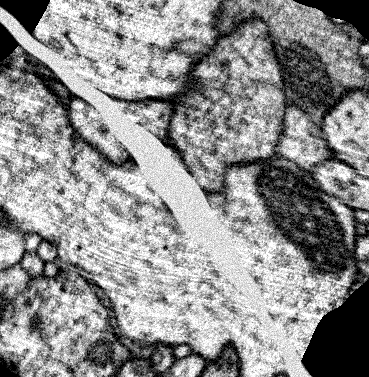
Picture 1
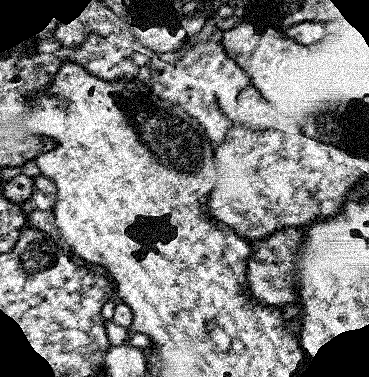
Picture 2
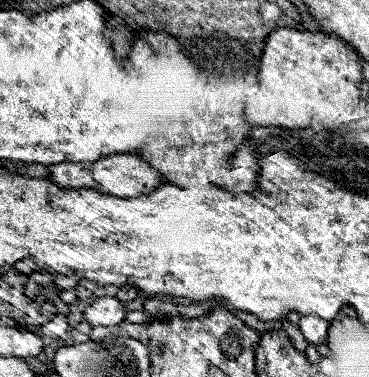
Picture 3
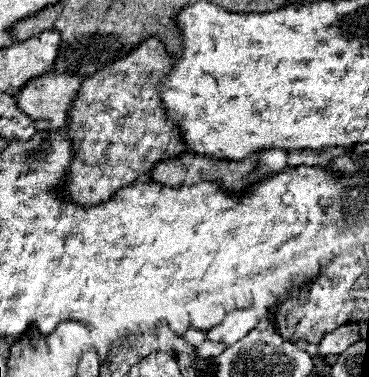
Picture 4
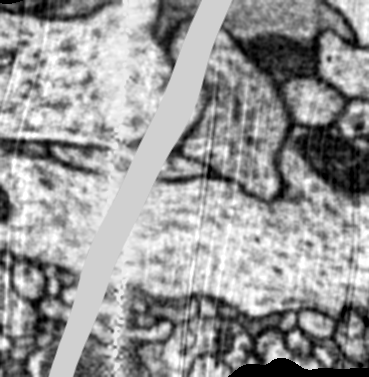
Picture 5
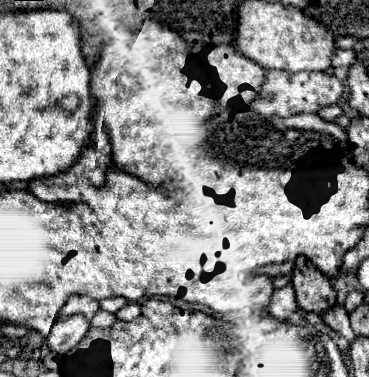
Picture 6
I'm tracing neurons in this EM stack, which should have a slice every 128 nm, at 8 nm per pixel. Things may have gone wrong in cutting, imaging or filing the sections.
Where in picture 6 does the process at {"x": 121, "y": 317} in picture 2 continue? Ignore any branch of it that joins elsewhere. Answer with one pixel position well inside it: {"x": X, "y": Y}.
{"x": 113, "y": 305}

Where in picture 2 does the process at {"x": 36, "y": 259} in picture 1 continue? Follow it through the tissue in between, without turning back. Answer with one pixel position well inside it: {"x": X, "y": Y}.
{"x": 114, "y": 334}

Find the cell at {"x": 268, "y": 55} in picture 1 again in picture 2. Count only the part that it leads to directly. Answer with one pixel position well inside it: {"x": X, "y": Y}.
{"x": 272, "y": 179}

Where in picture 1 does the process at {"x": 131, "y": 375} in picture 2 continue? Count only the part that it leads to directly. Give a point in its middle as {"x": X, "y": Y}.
{"x": 1, "y": 248}

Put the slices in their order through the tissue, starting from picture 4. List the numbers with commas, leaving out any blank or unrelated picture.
4, 5, 3, 1, 6, 2

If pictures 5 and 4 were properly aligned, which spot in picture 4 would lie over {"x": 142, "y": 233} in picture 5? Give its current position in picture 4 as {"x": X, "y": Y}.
{"x": 246, "y": 240}

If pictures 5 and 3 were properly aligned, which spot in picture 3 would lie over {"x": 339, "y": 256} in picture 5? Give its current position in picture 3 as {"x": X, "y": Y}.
{"x": 340, "y": 250}

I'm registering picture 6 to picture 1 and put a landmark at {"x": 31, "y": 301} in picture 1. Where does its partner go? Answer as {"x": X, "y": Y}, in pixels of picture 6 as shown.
{"x": 135, "y": 344}

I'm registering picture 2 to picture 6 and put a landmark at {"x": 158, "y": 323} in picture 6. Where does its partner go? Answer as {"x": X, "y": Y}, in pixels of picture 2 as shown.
{"x": 79, "y": 286}

